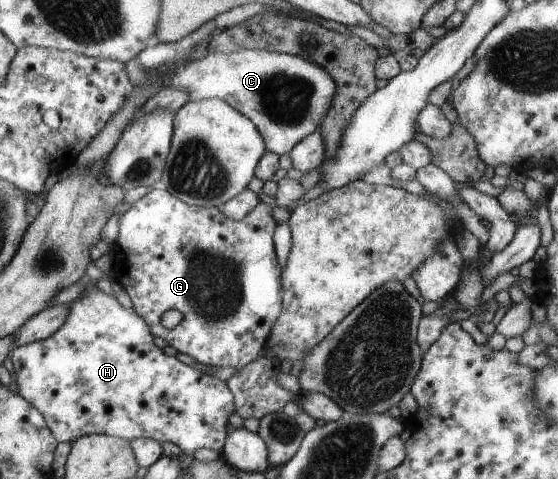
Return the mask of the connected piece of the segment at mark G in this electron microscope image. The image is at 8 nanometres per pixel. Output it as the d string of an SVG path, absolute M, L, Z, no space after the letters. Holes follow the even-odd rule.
M152 190L141 199L138 199L128 208L126 213L120 218L117 236L113 243L114 256L114 279L124 288L128 294L132 307L136 315L142 318L146 325L150 328L150 333L153 337L164 339L167 345L176 349L177 352L186 353L192 357L198 364L205 364L211 367L234 367L241 368L247 363L254 361L261 353L261 349L266 341L266 336L269 334L271 325L278 317L281 310L281 285L280 285L280 267L276 263L276 255L274 254L274 245L272 244L272 231L276 222L272 219L271 209L274 206L267 205L263 202L258 202L258 205L245 215L241 220L228 219L219 209L203 208L198 206L189 206L177 200L176 197L170 195L168 190ZM168 309L177 309L181 314L180 322L173 329L166 329L160 324L160 315Z

